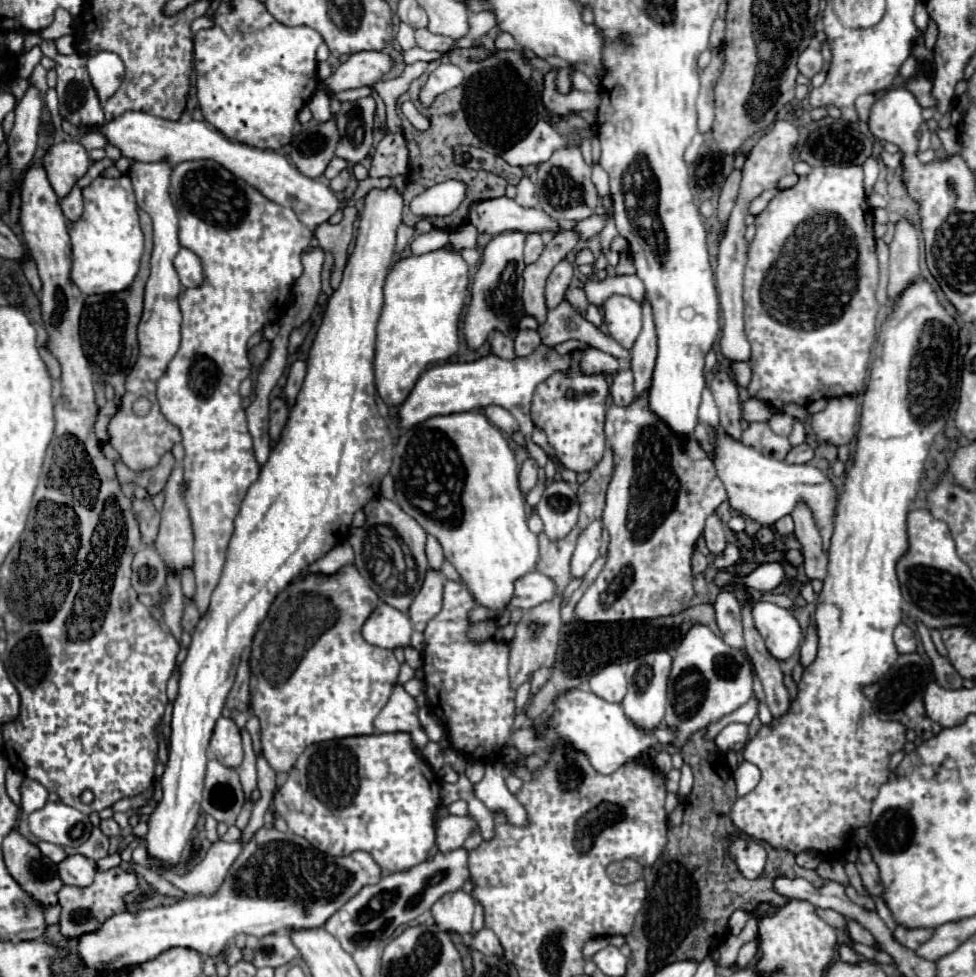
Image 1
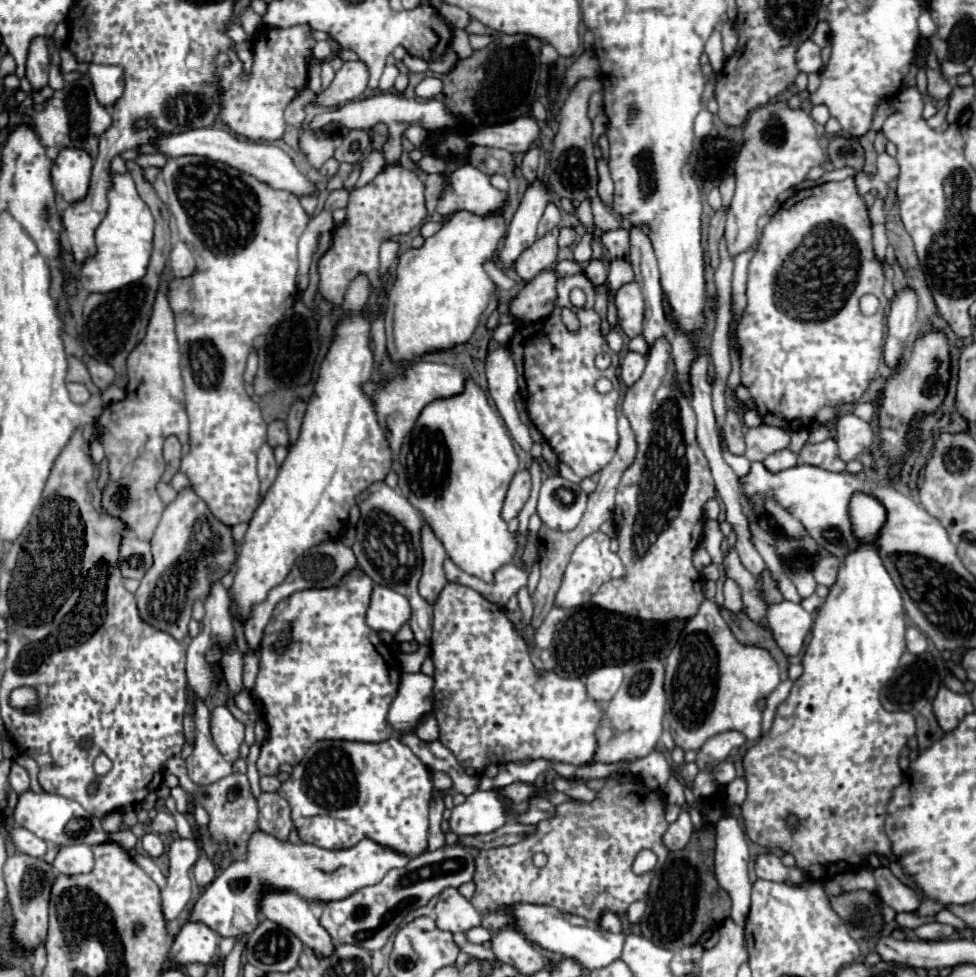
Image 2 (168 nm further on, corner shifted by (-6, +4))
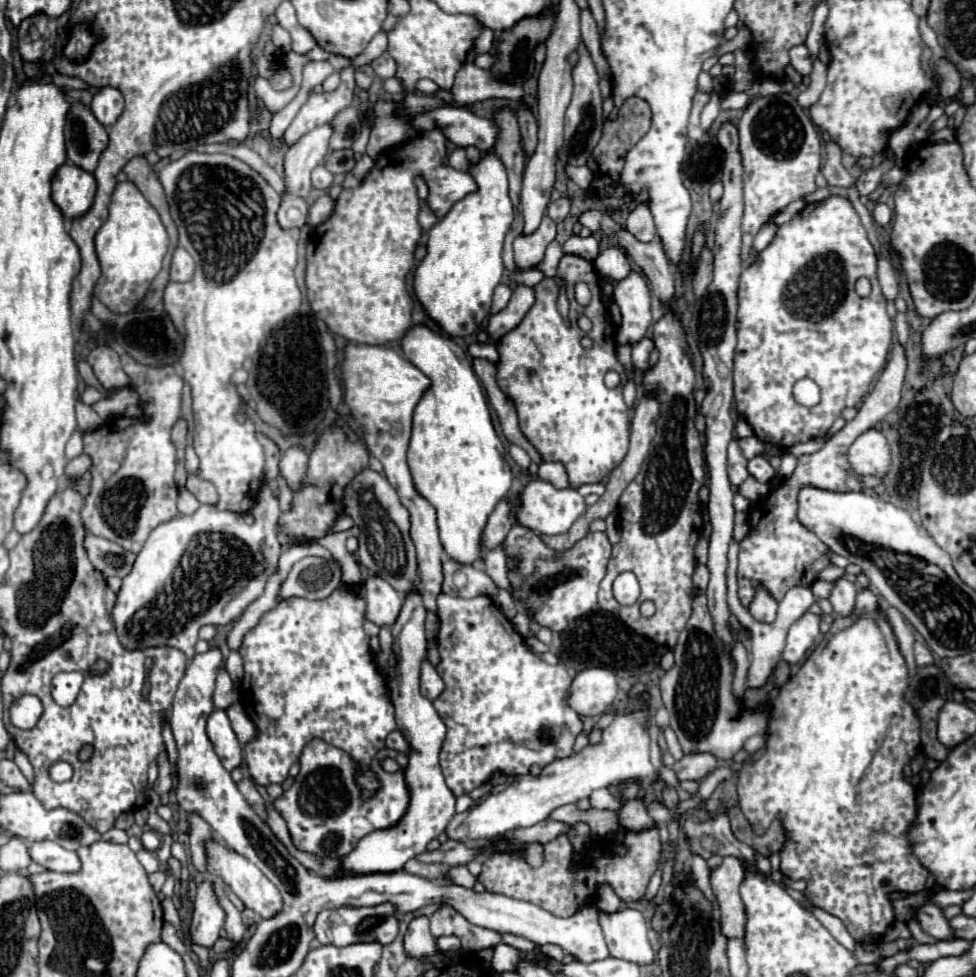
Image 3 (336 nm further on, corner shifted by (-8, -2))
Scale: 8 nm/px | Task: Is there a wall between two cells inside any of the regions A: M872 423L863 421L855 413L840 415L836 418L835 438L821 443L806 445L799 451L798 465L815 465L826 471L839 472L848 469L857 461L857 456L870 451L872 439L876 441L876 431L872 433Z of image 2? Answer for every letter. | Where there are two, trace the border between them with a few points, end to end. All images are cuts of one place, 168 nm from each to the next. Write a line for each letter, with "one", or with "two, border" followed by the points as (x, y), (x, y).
A: two, border (835, 438), (838, 455), (848, 465)

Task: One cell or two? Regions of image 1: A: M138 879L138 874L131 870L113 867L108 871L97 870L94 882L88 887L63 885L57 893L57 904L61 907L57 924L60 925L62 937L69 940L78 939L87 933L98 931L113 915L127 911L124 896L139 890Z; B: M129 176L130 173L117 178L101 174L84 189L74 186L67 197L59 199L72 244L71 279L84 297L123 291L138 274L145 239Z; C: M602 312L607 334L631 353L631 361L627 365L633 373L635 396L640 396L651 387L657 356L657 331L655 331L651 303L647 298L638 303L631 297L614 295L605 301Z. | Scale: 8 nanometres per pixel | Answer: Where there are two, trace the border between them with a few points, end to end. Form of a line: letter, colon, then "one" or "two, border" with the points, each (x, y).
A: one
B: two, border (83, 189), (83, 210), (81, 216), (78, 220), (68, 223)
C: two, border (641, 303), (640, 314), (642, 323), (629, 349)

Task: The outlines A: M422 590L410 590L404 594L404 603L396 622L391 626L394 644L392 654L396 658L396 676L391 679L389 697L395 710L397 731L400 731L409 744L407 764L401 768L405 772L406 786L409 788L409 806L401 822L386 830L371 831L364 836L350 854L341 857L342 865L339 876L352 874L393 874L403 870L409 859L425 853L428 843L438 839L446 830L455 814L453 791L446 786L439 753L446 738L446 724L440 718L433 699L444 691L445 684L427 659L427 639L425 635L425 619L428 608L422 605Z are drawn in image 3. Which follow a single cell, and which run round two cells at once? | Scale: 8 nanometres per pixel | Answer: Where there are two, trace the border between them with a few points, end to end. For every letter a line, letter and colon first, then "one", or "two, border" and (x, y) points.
A: two, border (426, 657), (421, 662), (418, 687), (419, 691), (431, 700)

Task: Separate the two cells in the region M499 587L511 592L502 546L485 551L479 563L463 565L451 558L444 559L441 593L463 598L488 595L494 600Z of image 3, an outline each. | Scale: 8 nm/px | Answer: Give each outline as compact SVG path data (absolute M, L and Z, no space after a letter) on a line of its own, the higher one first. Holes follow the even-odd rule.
M502 546L491 549L491 551L485 551L479 563L483 566L484 572L495 581L498 588L511 592L507 574L507 559L505 559L505 551Z
M451 558L444 559L441 593L463 598L488 595L494 600L498 589L480 563L463 565Z

